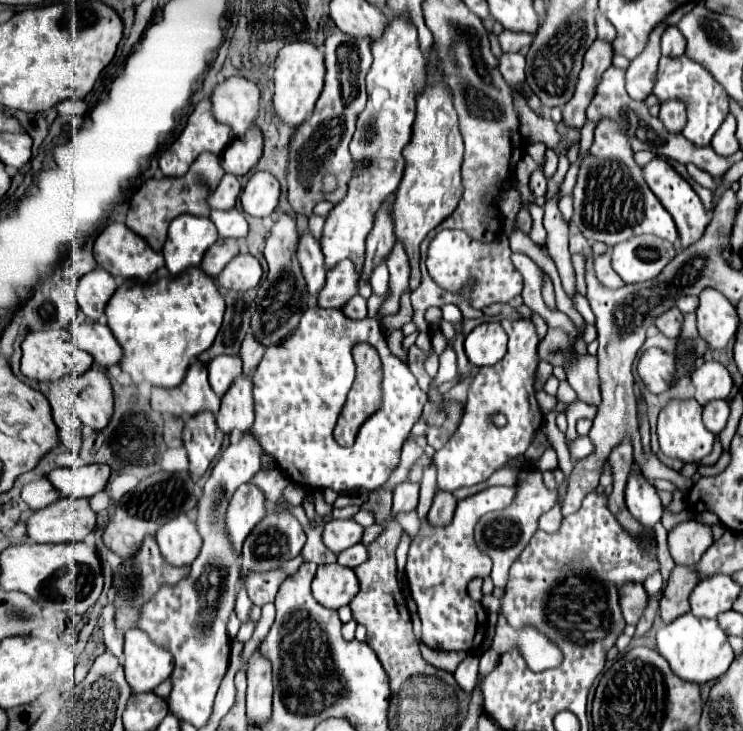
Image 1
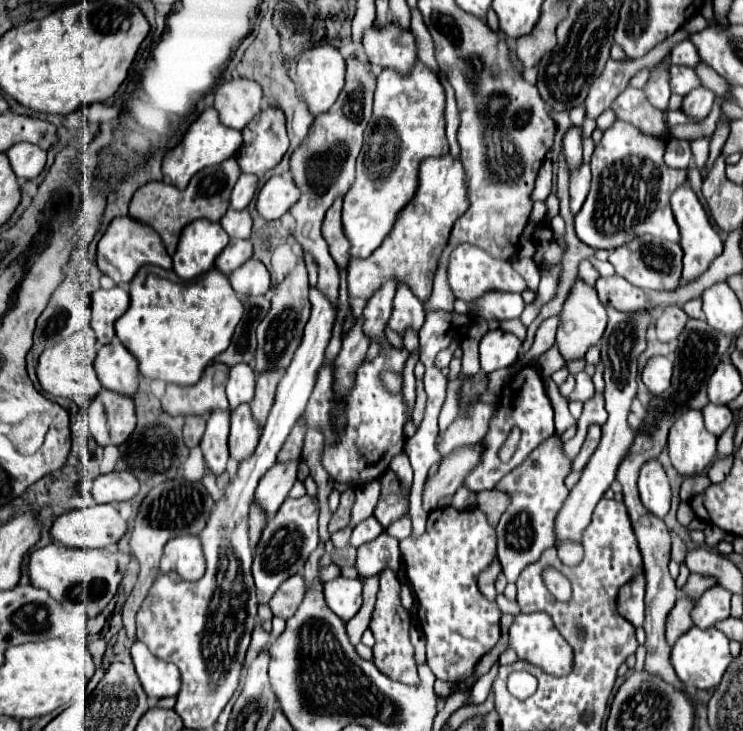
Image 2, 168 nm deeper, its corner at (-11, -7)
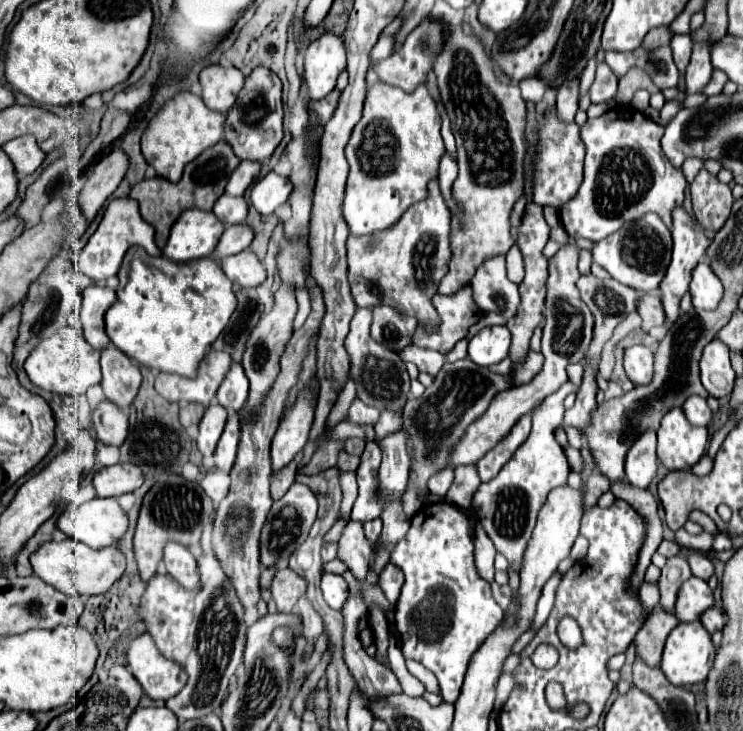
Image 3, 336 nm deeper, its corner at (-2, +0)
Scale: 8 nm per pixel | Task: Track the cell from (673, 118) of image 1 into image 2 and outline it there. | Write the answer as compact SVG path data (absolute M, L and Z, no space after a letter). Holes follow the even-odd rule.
M695 88L695 92L689 92L683 100L683 110L693 118L707 118L711 112L711 106L715 102L715 94L707 88Z

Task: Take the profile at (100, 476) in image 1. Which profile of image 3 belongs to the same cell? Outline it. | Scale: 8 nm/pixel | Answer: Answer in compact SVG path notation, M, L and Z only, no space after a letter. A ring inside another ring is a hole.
M130 463L104 467L92 479L98 497L120 497L124 493L136 491L142 483L144 483L142 471L138 469L138 465L130 465Z

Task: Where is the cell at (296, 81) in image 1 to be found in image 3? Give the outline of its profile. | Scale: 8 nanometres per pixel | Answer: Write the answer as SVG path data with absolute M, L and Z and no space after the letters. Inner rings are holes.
M324 33L316 41L312 41L302 55L302 79L306 81L308 97L326 97L336 87L338 73L344 69L344 65L346 51L342 37Z

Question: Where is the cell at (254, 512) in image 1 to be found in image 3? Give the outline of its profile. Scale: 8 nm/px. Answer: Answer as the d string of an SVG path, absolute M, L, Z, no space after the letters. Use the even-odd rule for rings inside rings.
M306 393L306 405L298 405L286 421L280 423L274 439L272 439L272 451L270 451L270 461L272 461L272 473L278 473L284 469L296 453L300 453L308 441L308 431L312 427L314 419L314 407L312 407L312 395Z

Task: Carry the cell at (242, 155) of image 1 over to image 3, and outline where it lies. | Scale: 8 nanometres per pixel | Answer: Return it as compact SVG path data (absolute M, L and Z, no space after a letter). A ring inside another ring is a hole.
M256 67L246 77L242 97L238 97L238 103L226 115L224 139L228 145L232 145L234 155L240 161L264 161L274 153L274 149L282 141L282 119L282 83L266 67Z

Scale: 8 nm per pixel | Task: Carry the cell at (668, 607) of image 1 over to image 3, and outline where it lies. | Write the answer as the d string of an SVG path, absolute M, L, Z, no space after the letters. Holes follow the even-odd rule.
M656 605L654 611L644 621L642 629L638 631L638 635L634 639L634 645L636 645L636 653L640 657L644 657L644 661L650 667L656 667L660 663L664 641L666 641L668 633L678 623L680 621L674 617L674 613L672 611L666 611L662 605Z

